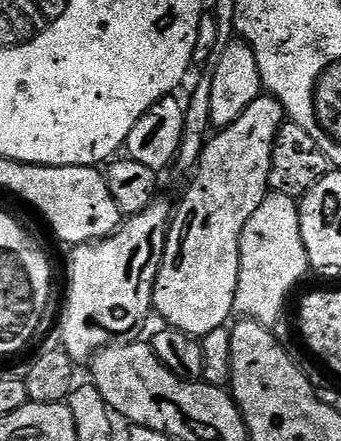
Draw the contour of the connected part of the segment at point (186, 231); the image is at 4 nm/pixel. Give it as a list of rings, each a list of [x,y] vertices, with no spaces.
[[[261,94],[250,105],[246,113],[238,117],[228,127],[221,127],[216,136],[209,138],[204,151],[197,161],[192,184],[184,191],[180,207],[175,208],[172,226],[168,228],[168,240],[164,246],[164,256],[156,274],[156,288],[152,290],[152,305],[155,314],[164,318],[169,327],[177,327],[187,335],[203,337],[214,329],[225,326],[228,318],[234,315],[238,273],[240,272],[240,238],[246,229],[246,221],[254,217],[254,209],[270,193],[268,178],[272,168],[274,141],[281,125],[286,121],[284,106],[271,95]]]

